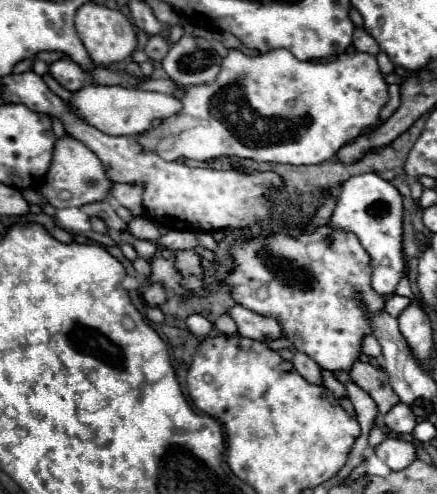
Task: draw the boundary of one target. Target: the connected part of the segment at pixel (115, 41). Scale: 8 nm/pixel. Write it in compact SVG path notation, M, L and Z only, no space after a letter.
M87 2L77 10L75 28L77 28L77 34L83 42L83 46L87 48L91 60L97 66L107 66L107 64L113 64L113 62L121 62L121 60L129 58L133 54L133 50L137 48L135 26L131 24L131 20L123 12L101 6L97 2Z

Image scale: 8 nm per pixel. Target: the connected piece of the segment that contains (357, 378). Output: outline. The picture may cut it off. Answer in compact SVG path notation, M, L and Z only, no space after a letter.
M357 362L351 368L349 376L361 390L365 390L375 400L379 408L379 416L385 416L399 402L399 396L389 386L387 374L381 368L375 368L365 362Z

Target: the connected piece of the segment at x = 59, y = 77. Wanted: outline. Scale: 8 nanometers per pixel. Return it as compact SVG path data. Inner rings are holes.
M67 58L53 62L53 64L49 66L49 74L51 74L61 86L65 86L65 88L71 90L71 92L81 90L83 84L85 84L85 72L83 72L83 68L81 68L79 64L75 64L73 60L67 60Z

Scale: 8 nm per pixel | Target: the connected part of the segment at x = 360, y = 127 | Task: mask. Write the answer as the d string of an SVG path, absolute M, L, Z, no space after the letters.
M229 50L215 84L187 88L183 112L145 130L137 136L137 142L145 152L153 152L163 160L177 160L183 156L205 162L219 156L239 156L257 162L321 164L331 160L339 148L353 142L365 128L375 124L387 98L387 84L379 72L377 60L365 52L343 52L331 62L301 62L289 50L271 50L257 56Z

